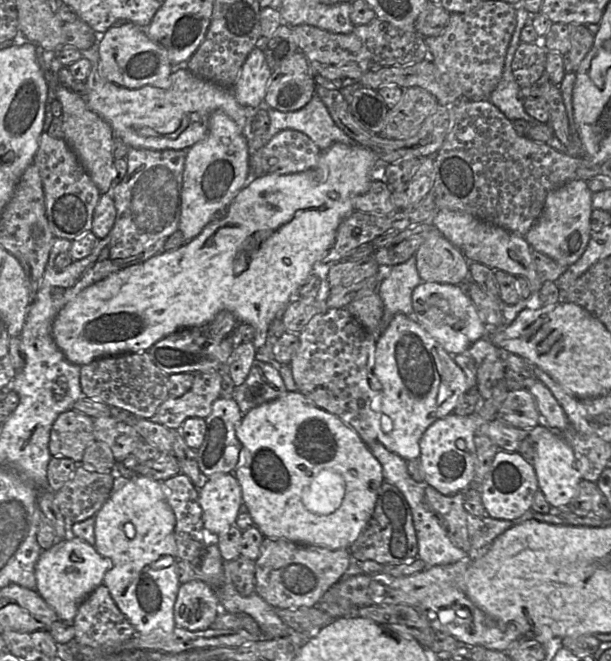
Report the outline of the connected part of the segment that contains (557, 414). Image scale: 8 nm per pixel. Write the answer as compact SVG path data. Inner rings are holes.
M540 380L535 381L528 390L542 417L539 425L545 425L551 430L566 429L569 424L568 418L551 391Z

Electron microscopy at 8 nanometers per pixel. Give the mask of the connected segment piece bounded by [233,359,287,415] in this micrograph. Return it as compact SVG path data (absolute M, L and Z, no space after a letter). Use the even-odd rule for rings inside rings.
M255 359L244 383L235 386L233 399L241 414L245 415L257 406L279 398L286 391L276 366Z

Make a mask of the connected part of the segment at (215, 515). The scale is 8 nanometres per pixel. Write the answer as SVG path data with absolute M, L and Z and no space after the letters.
M233 473L208 477L199 489L199 502L203 510L204 529L219 536L236 525L242 504L241 486Z

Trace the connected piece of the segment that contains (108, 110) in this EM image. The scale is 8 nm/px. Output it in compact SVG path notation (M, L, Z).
M98 42L91 71L86 79L88 107L105 119L114 135L122 138L130 148L152 150L187 150L208 133L210 115L222 110L232 118L247 137L250 134L251 111L240 105L231 88L210 82L185 67L174 67L165 82L129 89L108 81L102 73Z

